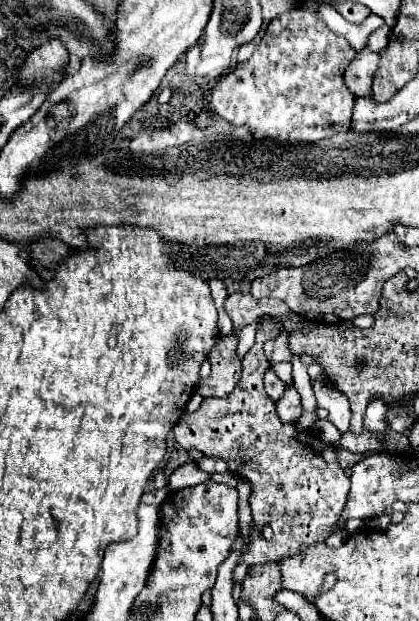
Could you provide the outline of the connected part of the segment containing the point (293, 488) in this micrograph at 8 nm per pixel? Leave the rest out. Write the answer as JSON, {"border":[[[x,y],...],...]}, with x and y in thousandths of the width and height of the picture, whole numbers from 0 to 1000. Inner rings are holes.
{"border":[[[656,520],[618,523],[609,556],[575,578],[580,607],[561,626],[532,643],[484,643],[475,662],[432,668],[413,691],[418,710],[437,723],[470,720],[489,736],[532,739],[547,762],[599,778],[594,813],[599,829],[613,833],[599,845],[599,871],[580,887],[580,903],[589,910],[666,903],[714,890],[728,878],[776,871],[809,839],[838,778],[804,746],[804,720],[776,713],[747,691],[671,681],[656,665],[656,646],[647,646],[628,626],[628,601],[637,597],[628,552],[637,546],[661,546],[671,536],[675,530]],[[632,845],[652,852],[647,871],[628,865]]]}

